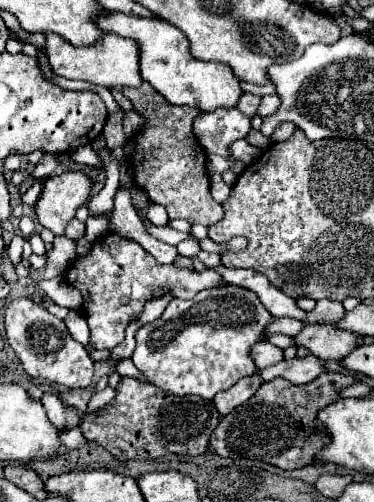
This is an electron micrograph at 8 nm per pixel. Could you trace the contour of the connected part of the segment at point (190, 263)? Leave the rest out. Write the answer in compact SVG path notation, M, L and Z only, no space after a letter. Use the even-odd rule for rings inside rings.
M177 257L175 259L177 267L185 267L185 269L193 269L193 271L201 271L205 269L205 265L201 265L201 261L197 261L197 257Z

